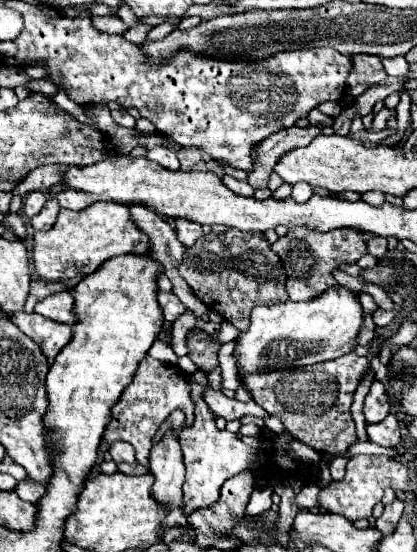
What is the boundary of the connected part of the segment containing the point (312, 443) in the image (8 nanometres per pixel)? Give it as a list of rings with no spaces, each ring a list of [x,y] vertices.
[[[346,354],[336,360],[318,362],[304,368],[276,370],[270,374],[242,376],[244,386],[250,390],[256,404],[270,416],[276,416],[286,430],[302,444],[322,454],[344,454],[356,442],[356,428],[352,420],[352,398],[362,376],[370,368],[370,360],[356,354]]]

